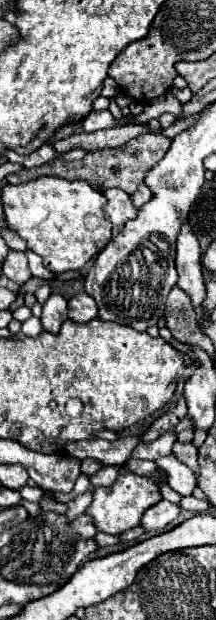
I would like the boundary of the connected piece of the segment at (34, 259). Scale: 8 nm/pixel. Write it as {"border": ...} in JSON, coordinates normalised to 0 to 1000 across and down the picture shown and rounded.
{"border":[[[116,403],[116,413],[125,413],[125,419],[134,419],[134,435],[144,435],[144,442],[153,442],[162,448],[208,448],[208,452],[255,452],[255,448],[264,448],[264,442],[245,442],[236,435],[218,435],[218,432],[199,429],[190,413],[171,413],[171,410],[144,406],[144,403]]]}

